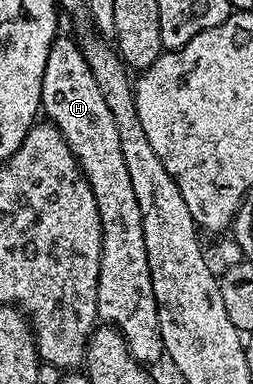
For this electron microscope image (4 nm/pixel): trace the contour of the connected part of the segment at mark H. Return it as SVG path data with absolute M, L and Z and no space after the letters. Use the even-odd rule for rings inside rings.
M71 36L63 37L56 37L49 48L49 60L45 60L43 65L45 74L41 80L41 110L69 144L97 200L103 233L97 284L99 318L121 332L129 352L136 360L152 364L159 357L162 359L165 351L159 331L157 300L153 296L153 280L149 276L149 260L145 256L141 208L137 208L133 180L129 180L125 156L121 156L121 140L117 140L113 112L109 112L105 96L101 96L101 88L97 88L97 80L93 80L93 72L89 72L89 64L78 41Z

